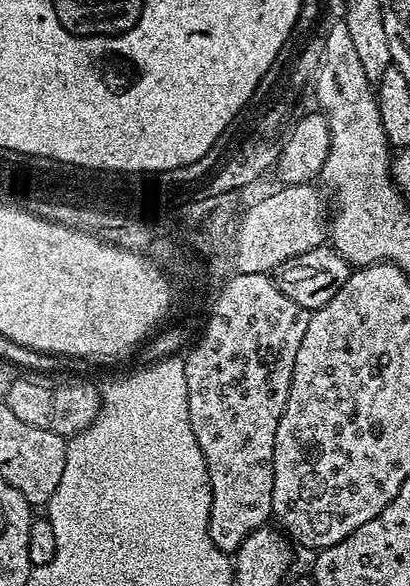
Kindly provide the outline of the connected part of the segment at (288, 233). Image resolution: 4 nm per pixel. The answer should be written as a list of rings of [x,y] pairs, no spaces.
[[[313,183],[278,186],[275,192],[268,193],[263,200],[256,201],[247,212],[245,209],[237,217],[236,231],[233,235],[236,242],[235,266],[238,273],[264,272],[270,274],[288,258],[299,256],[313,248],[323,247],[328,236],[328,208],[327,205],[326,208],[322,205],[322,196],[314,187]]]

